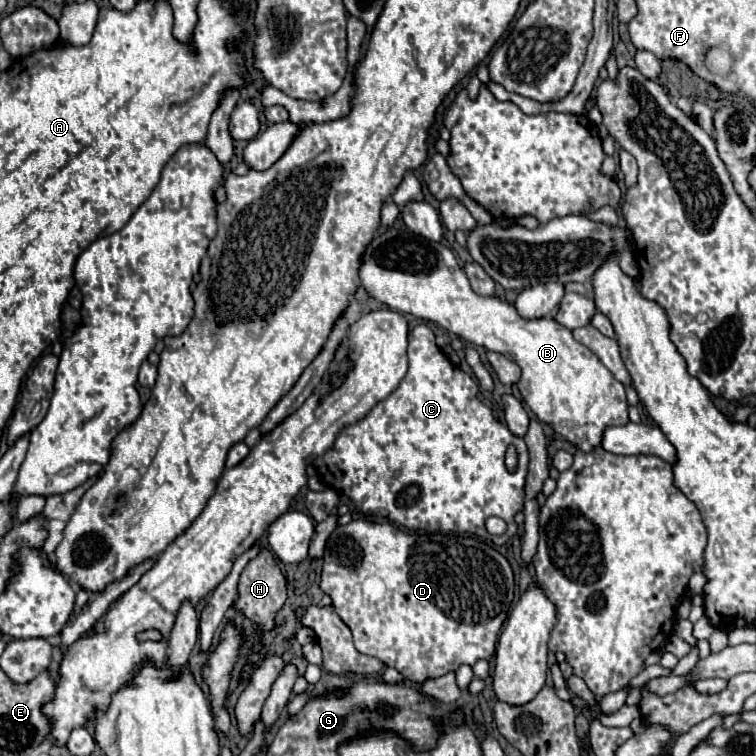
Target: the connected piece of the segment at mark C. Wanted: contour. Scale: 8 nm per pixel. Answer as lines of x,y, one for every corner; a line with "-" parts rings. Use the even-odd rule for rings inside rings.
417,325
411,331
407,357
409,369
399,387
387,399
379,401
361,421
341,429
335,445
323,457
313,461
319,477
335,491
351,497
363,513
385,517
408,530
473,533
491,539
495,545
507,543
517,531
515,513
523,509
523,485
529,463
525,441
513,439
507,425
495,419
491,409
477,399
479,385
469,373
447,359
427,325
-
509,445
515,445
517,449
515,471
505,467
-
491,515
497,515
507,523
505,535
493,537
485,531
485,519

